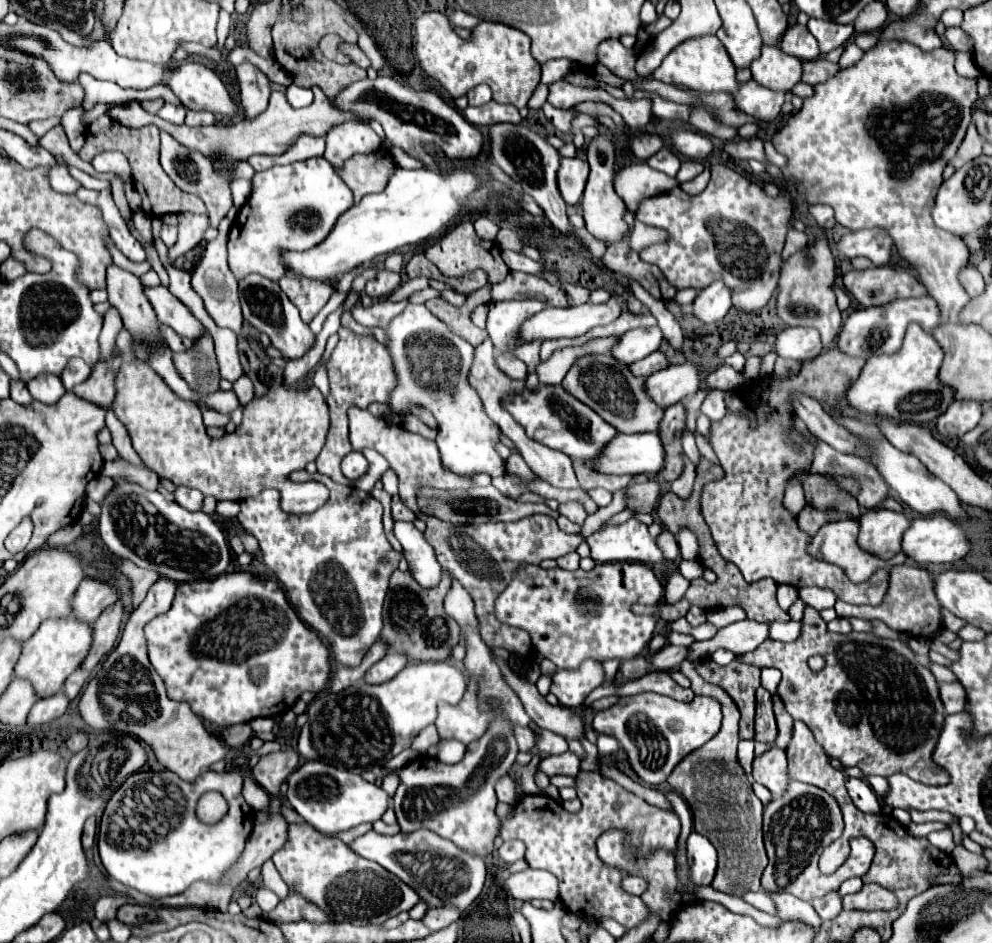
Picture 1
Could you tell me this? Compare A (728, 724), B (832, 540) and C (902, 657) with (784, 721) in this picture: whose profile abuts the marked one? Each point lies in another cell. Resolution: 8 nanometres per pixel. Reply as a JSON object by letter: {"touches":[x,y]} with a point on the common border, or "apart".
{"A":"apart","B":"apart","C":{"touches":[785,707]}}

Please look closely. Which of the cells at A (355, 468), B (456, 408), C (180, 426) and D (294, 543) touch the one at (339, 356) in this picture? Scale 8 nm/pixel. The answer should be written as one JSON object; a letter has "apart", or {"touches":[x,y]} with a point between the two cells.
{"A":{"touches":[341,469]},"B":{"touches":[394,371]},"C":{"touches":[327,429]},"D":{"touches":[334,480]}}

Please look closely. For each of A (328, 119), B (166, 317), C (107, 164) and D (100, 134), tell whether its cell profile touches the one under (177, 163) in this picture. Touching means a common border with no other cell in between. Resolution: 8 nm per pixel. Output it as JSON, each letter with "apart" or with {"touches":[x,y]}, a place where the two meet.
{"A":{"touches":[194,150]},"B":"apart","C":"apart","D":{"touches":[173,179]}}

